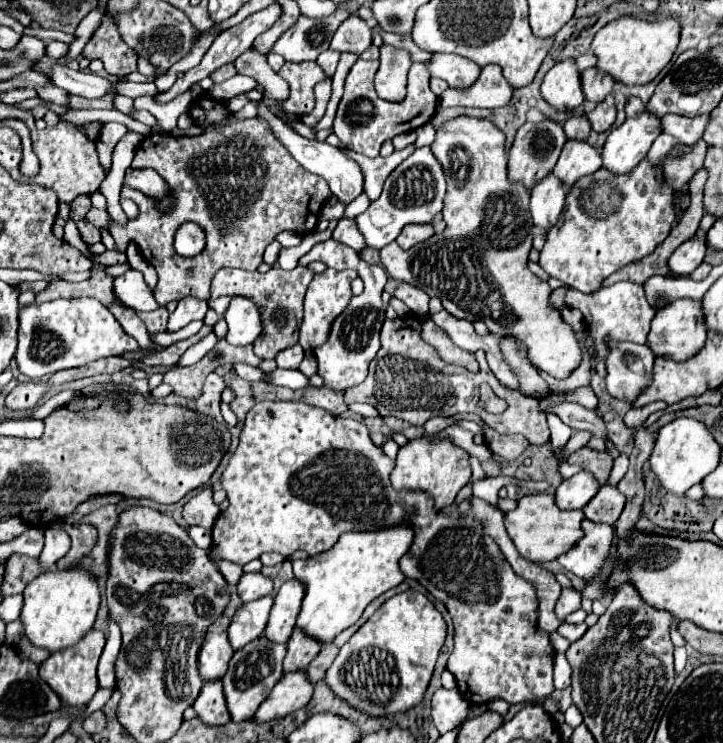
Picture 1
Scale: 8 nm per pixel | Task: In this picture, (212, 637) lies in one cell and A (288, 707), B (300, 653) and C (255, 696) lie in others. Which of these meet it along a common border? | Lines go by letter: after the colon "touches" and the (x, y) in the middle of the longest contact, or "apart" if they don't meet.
A: apart
B: apart
C: touches (228, 666)

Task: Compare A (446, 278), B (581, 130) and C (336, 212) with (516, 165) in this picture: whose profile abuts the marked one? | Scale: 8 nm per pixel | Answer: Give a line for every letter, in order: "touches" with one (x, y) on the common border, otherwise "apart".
A: touches (509, 179)
B: touches (564, 132)
C: apart

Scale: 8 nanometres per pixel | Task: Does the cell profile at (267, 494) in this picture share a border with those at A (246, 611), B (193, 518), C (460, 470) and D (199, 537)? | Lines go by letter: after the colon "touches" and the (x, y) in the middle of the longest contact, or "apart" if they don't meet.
A: apart
B: touches (215, 520)
C: touches (411, 490)
D: touches (211, 539)

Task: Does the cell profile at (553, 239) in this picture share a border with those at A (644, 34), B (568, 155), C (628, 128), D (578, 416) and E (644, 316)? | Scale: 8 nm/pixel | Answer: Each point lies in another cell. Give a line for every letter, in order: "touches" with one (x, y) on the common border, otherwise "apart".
A: apart
B: touches (578, 180)
C: touches (632, 169)
D: apart
E: touches (584, 291)

